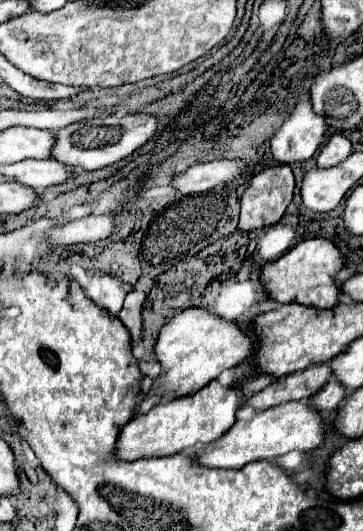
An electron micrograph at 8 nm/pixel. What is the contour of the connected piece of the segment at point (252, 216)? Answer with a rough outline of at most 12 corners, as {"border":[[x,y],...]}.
{"border":[[288,165],[256,173],[244,195],[240,231],[278,223],[292,201]]}

